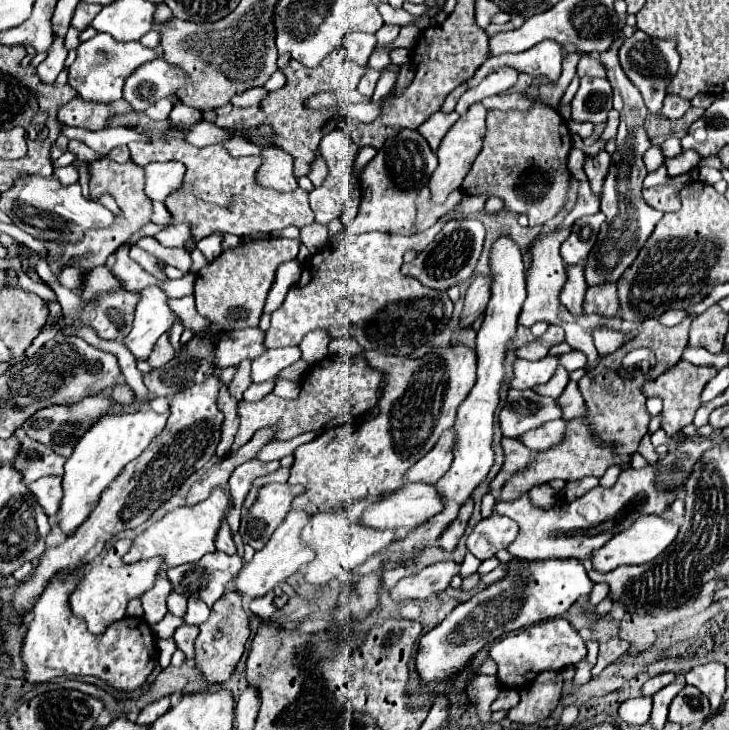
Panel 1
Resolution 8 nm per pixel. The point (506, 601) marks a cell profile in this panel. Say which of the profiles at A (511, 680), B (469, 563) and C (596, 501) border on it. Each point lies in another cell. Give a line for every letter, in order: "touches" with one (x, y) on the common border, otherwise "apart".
A: touches (526, 627)
B: apart
C: touches (546, 558)

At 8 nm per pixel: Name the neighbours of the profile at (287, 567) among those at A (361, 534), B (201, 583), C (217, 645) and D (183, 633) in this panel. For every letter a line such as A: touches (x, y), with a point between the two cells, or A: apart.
A: touches (306, 544)
B: touches (236, 576)
C: touches (238, 594)
D: apart

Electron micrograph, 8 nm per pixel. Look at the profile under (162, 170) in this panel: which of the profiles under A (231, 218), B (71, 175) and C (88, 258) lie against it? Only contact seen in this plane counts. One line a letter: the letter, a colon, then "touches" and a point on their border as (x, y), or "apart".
A: touches (169, 161)
B: apart
C: touches (144, 188)

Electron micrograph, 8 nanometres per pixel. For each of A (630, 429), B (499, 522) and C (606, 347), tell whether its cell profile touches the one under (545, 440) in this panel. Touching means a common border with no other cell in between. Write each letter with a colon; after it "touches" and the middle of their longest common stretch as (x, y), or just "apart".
A: touches (558, 444)
B: apart
C: apart

